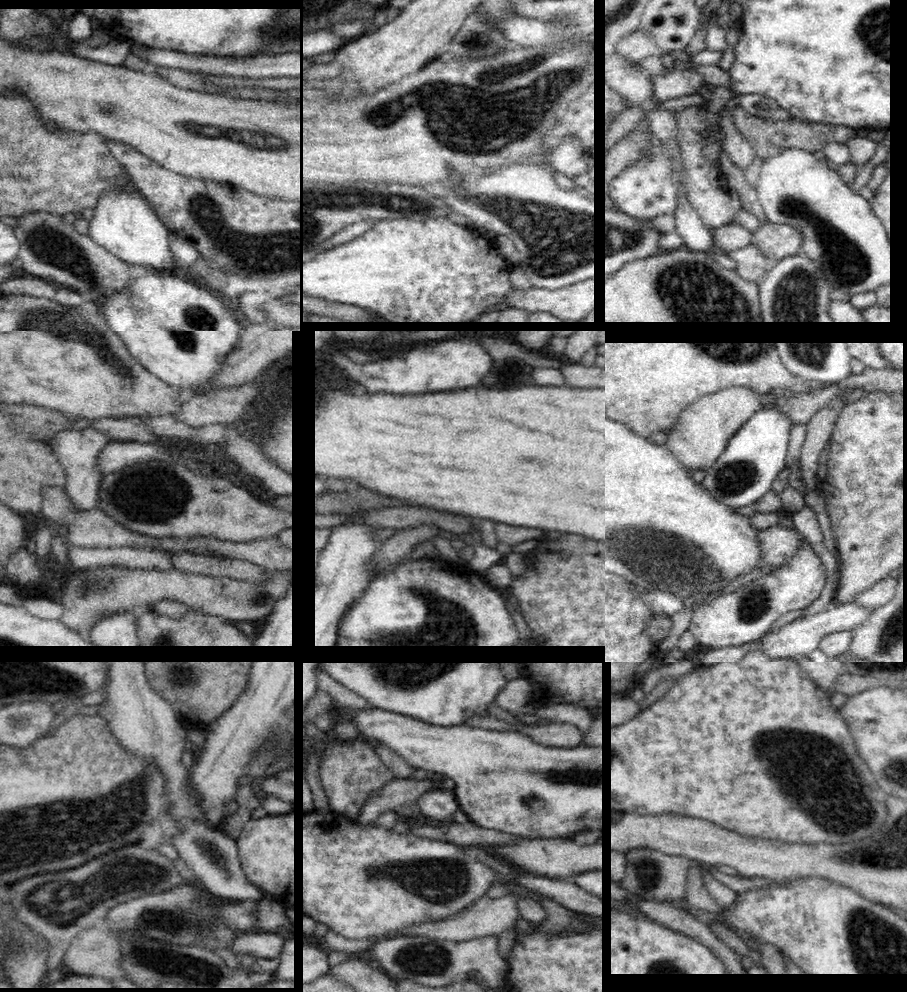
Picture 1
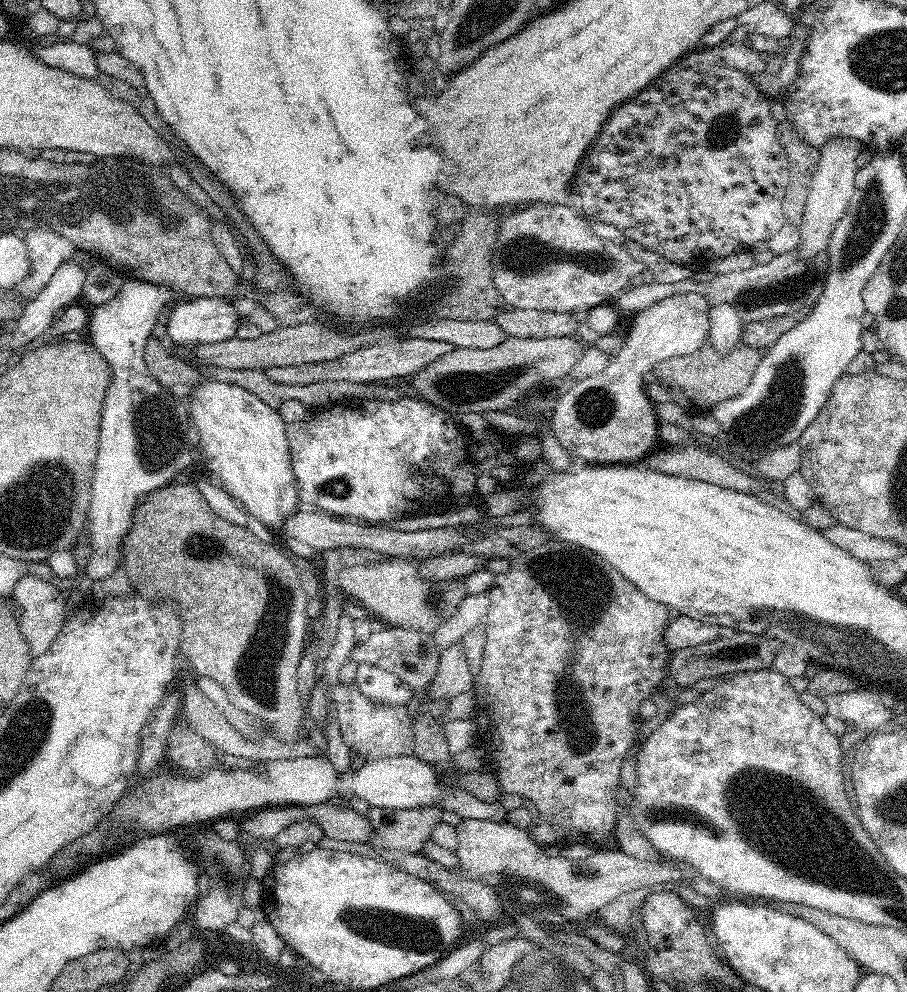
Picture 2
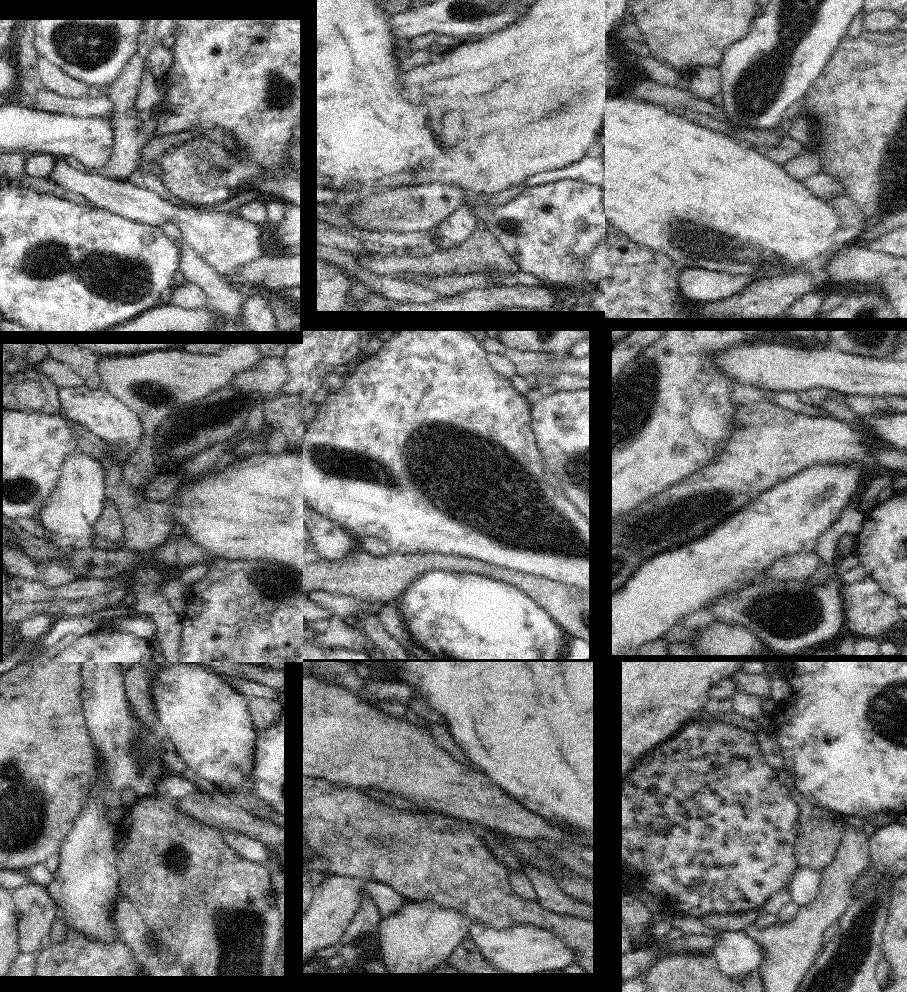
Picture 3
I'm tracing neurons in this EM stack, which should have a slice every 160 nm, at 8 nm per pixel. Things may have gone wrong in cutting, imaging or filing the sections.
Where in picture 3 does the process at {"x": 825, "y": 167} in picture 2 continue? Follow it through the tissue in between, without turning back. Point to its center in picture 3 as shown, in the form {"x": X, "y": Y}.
{"x": 789, "y": 949}

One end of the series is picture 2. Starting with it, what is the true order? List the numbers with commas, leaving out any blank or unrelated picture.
2, 3, 1

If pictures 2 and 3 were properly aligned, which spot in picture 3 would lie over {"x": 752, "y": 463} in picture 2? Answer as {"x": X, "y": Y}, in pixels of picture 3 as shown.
{"x": 752, "y": 119}

